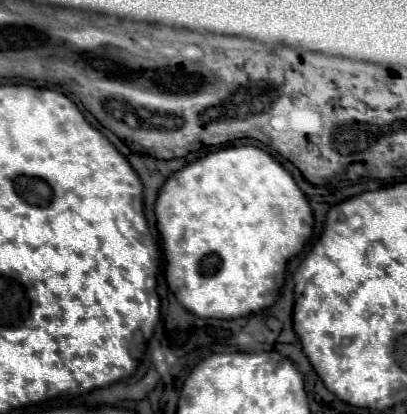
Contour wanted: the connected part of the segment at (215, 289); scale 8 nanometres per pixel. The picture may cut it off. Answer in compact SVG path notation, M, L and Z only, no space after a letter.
M228 145L173 173L161 187L157 203L166 281L175 299L197 317L237 319L275 305L285 281L285 267L313 231L311 207L293 177L267 151L253 145Z

